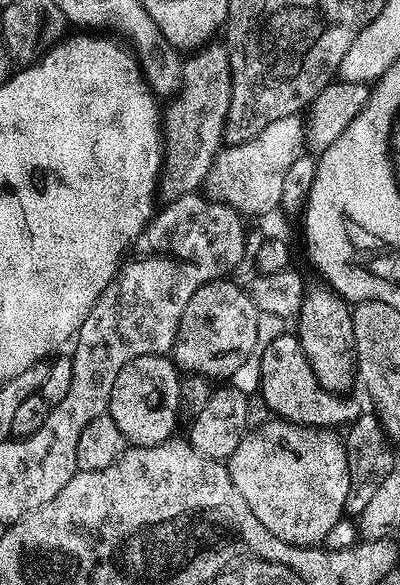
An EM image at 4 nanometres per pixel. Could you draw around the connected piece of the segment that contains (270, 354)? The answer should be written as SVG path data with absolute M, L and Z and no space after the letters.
M285 334L274 339L263 351L258 396L264 399L265 406L272 411L269 413L275 414L281 420L303 423L311 428L336 430L339 429L339 424L351 424L362 411L362 405L358 401L329 393L321 387L306 362L299 338L294 334Z

